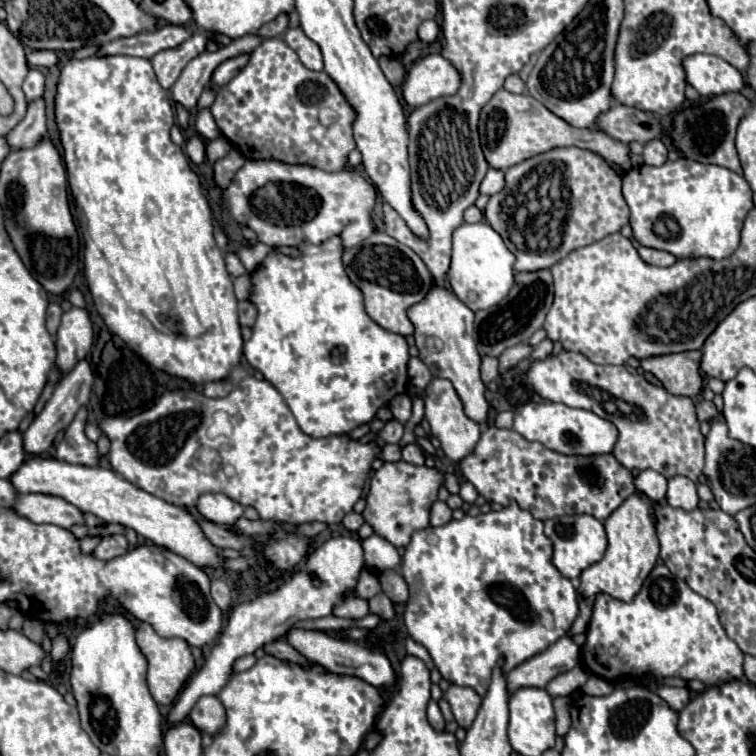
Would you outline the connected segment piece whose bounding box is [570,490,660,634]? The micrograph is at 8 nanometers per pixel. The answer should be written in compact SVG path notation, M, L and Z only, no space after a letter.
M638 490L606 518L604 526L606 526L606 534L608 534L608 550L600 562L588 566L580 576L580 588L578 588L578 592L582 594L580 614L574 620L570 634L582 634L586 630L596 594L606 592L622 602L630 602L638 594L642 582L646 580L650 570L656 566L658 550L660 550L658 538L656 538L654 508L656 508L656 502Z

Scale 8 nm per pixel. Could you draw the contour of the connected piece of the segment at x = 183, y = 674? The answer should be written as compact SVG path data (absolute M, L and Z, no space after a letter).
M150 624L138 626L136 644L148 660L148 688L150 688L152 698L158 704L164 704L164 706L174 704L178 692L182 690L182 686L186 684L186 680L190 678L190 674L194 672L194 666L196 666L194 658L192 658L192 652L190 652L190 646L182 638L162 638L162 636L158 636Z

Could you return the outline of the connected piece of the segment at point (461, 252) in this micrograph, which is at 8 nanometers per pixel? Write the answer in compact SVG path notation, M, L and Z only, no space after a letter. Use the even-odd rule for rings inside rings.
M486 222L478 224L460 224L454 230L452 240L452 262L448 270L448 286L452 292L474 312L482 308L492 308L500 300L504 300L514 286L514 254L506 248L504 240L498 236L494 228ZM474 294L474 300L470 296Z

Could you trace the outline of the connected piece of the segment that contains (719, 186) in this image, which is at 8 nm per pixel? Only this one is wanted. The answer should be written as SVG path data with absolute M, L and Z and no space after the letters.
M686 158L664 162L662 166L636 166L622 176L622 194L630 208L630 226L634 238L648 248L664 250L676 258L728 258L740 244L740 230L746 214L752 210L752 190L744 176L714 164L700 164Z

